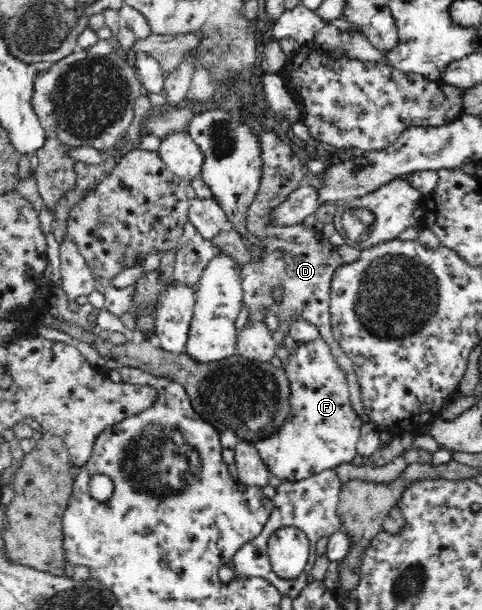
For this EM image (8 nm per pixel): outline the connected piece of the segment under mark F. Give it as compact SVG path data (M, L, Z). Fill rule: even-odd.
M318 337L317 339L309 342L301 342L295 340L295 343L296 347L289 347L286 354L284 356L281 355L281 366L279 366L281 367L281 369L283 369L283 371L285 371L287 379L289 379L289 391L291 391L291 394L287 396L287 399L289 399L289 411L291 411L291 414L289 414L289 416L285 416L283 424L281 424L281 426L277 426L277 428L273 430L273 434L271 434L271 436L267 436L267 438L263 438L263 440L259 439L258 442L255 444L258 448L261 459L264 461L264 464L269 470L270 475L273 477L277 477L278 479L287 479L290 481L307 479L311 476L320 474L321 472L330 469L335 469L337 466L343 464L343 462L350 463L357 455L357 440L359 440L360 428L363 423L363 420L357 414L357 411L353 408L350 399L350 392L348 389L348 380L345 376L345 371L341 369L339 363L337 363L335 357L333 357L329 345L321 337Z

